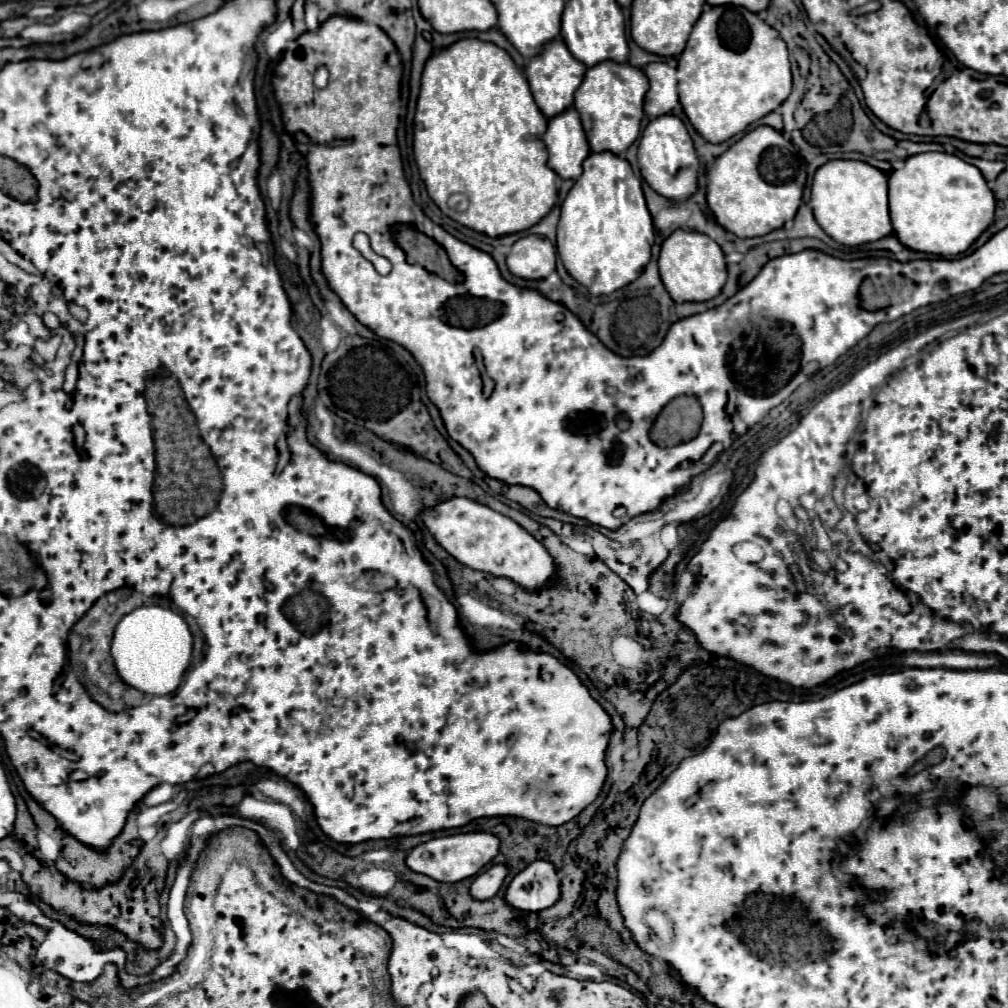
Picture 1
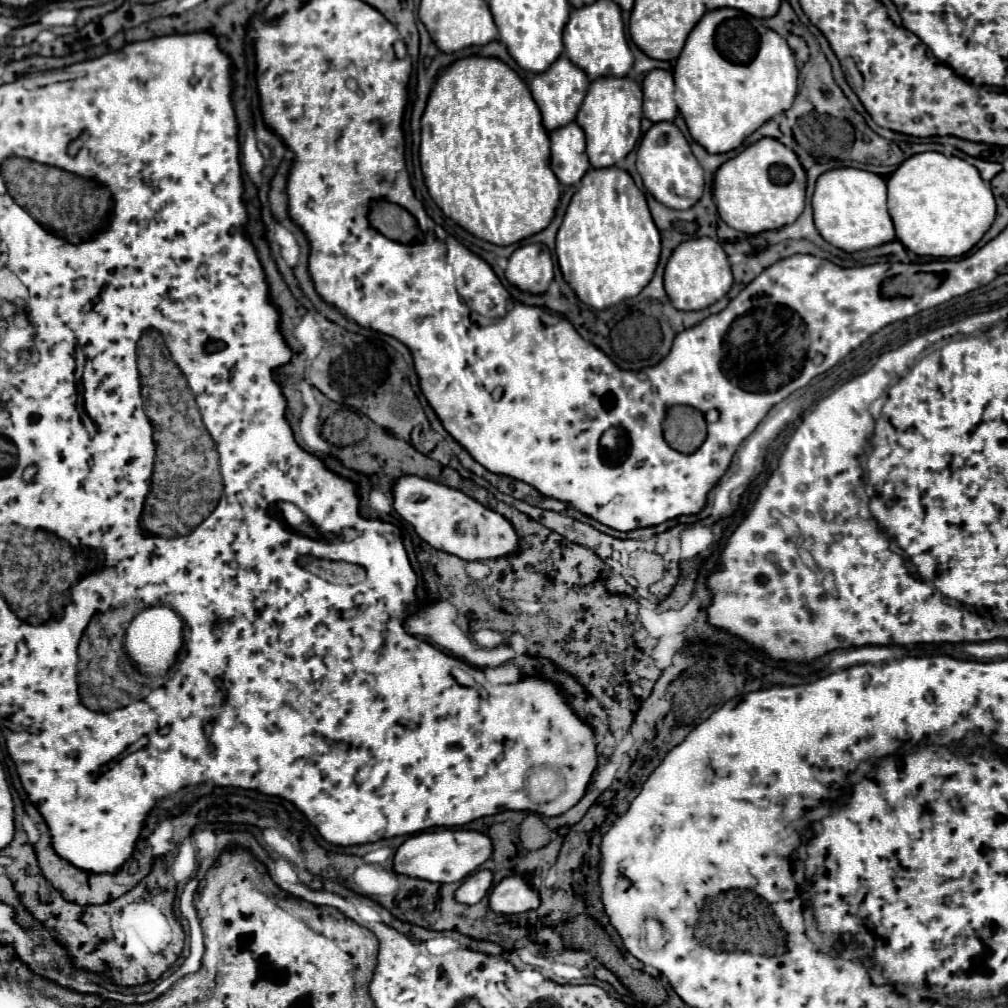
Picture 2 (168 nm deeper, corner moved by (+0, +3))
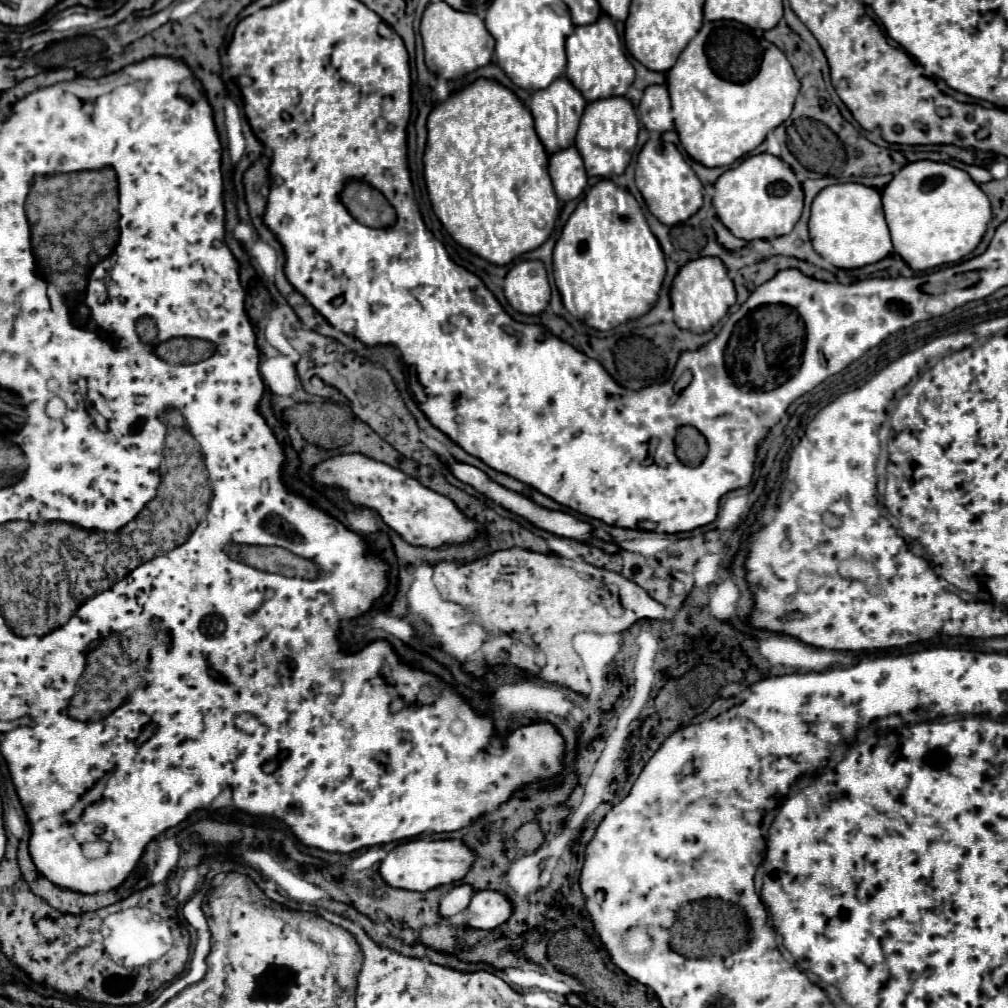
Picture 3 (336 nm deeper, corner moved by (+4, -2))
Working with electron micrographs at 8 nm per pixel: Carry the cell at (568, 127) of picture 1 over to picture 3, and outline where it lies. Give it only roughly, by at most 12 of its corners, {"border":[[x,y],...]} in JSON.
{"border":[[575,146],[549,156],[561,202],[581,196],[587,172]]}

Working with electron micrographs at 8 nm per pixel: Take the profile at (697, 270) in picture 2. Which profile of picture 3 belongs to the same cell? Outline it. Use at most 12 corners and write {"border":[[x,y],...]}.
{"border":[[695,258],[669,290],[675,324],[705,332],[735,304],[719,258]]}

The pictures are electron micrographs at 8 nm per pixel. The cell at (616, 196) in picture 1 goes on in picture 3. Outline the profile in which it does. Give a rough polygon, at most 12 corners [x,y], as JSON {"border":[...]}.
{"border":[[589,188],[555,244],[565,308],[595,330],[645,314],[665,254],[641,206]]}

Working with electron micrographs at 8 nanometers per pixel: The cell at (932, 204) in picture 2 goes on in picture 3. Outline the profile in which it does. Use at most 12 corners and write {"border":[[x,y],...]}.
{"border":[[945,162],[903,166],[881,196],[913,270],[977,248],[991,204]]}

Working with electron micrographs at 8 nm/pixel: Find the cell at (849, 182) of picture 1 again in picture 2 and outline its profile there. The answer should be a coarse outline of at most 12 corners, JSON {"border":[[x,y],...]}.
{"border":[[884,177],[817,179],[815,227],[855,253],[895,241]]}

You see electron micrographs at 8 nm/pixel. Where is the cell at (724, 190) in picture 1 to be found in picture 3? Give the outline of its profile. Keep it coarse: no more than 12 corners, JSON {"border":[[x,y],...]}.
{"border":[[773,154],[717,178],[713,206],[741,240],[789,234],[803,210]]}

